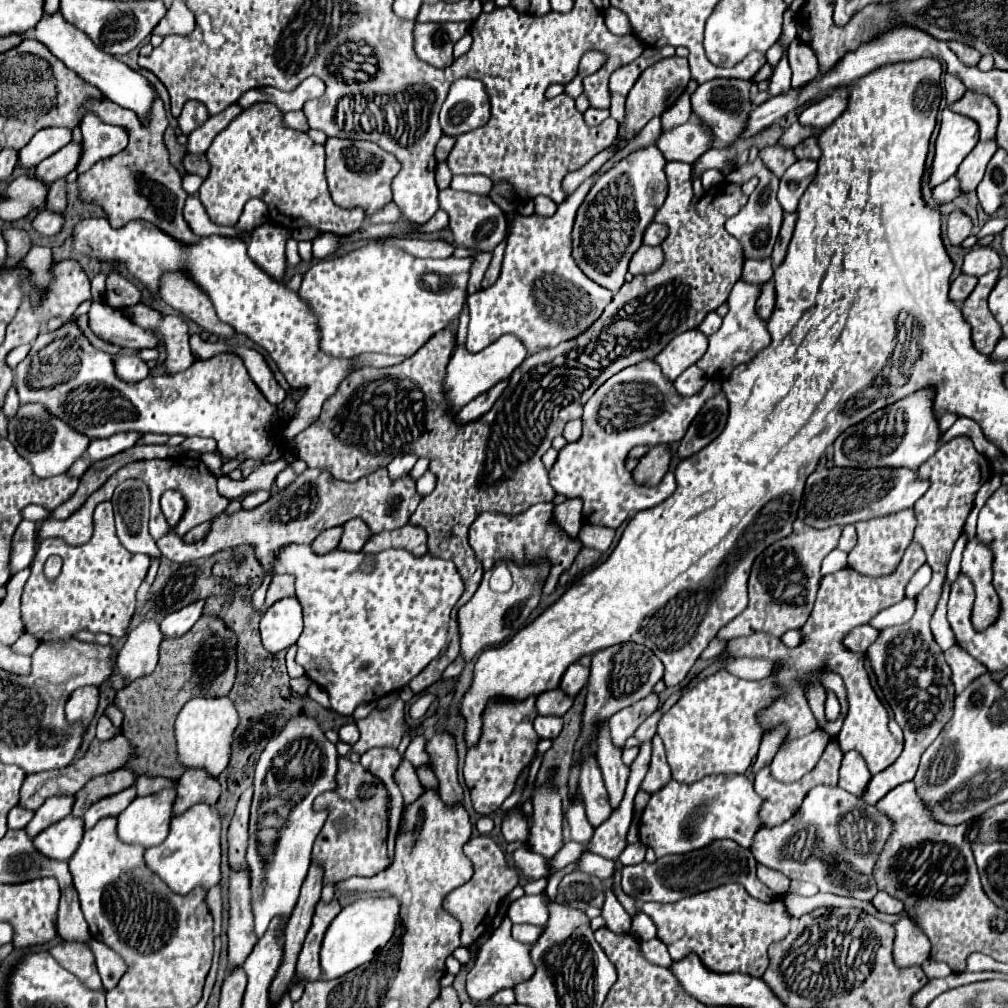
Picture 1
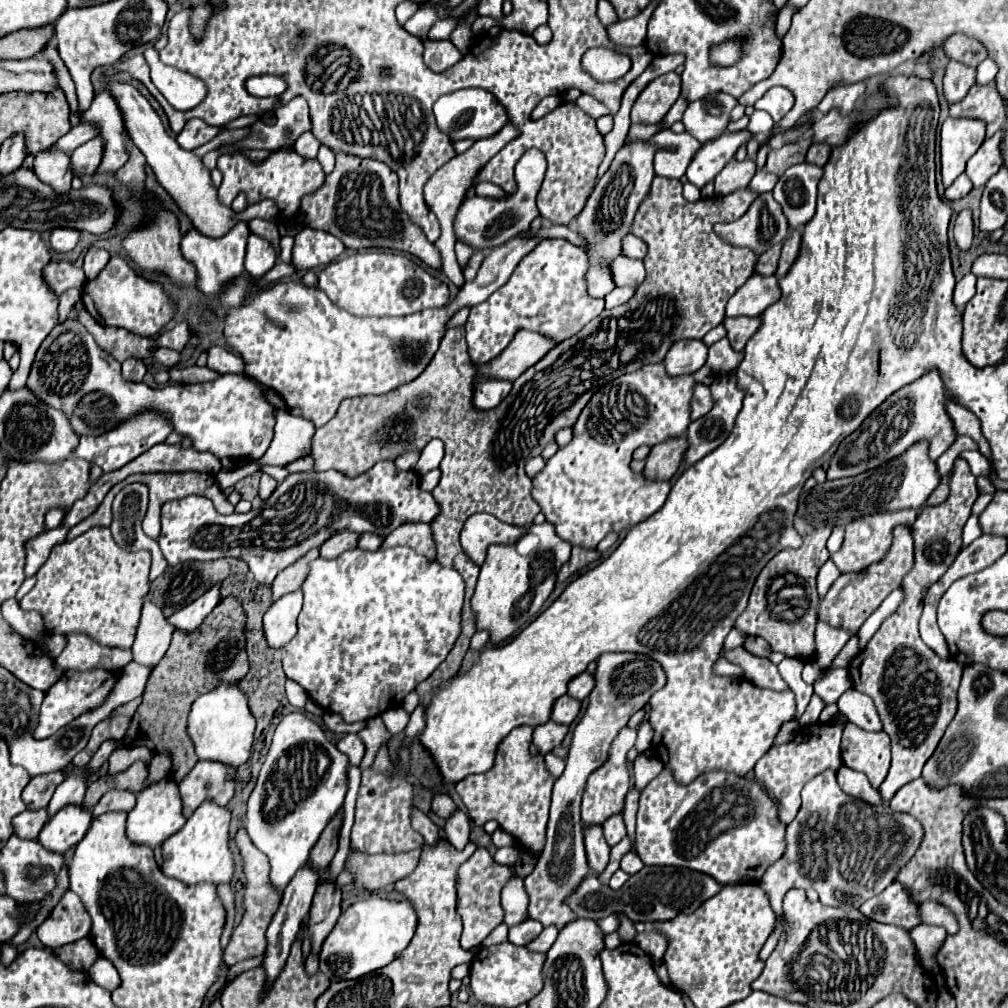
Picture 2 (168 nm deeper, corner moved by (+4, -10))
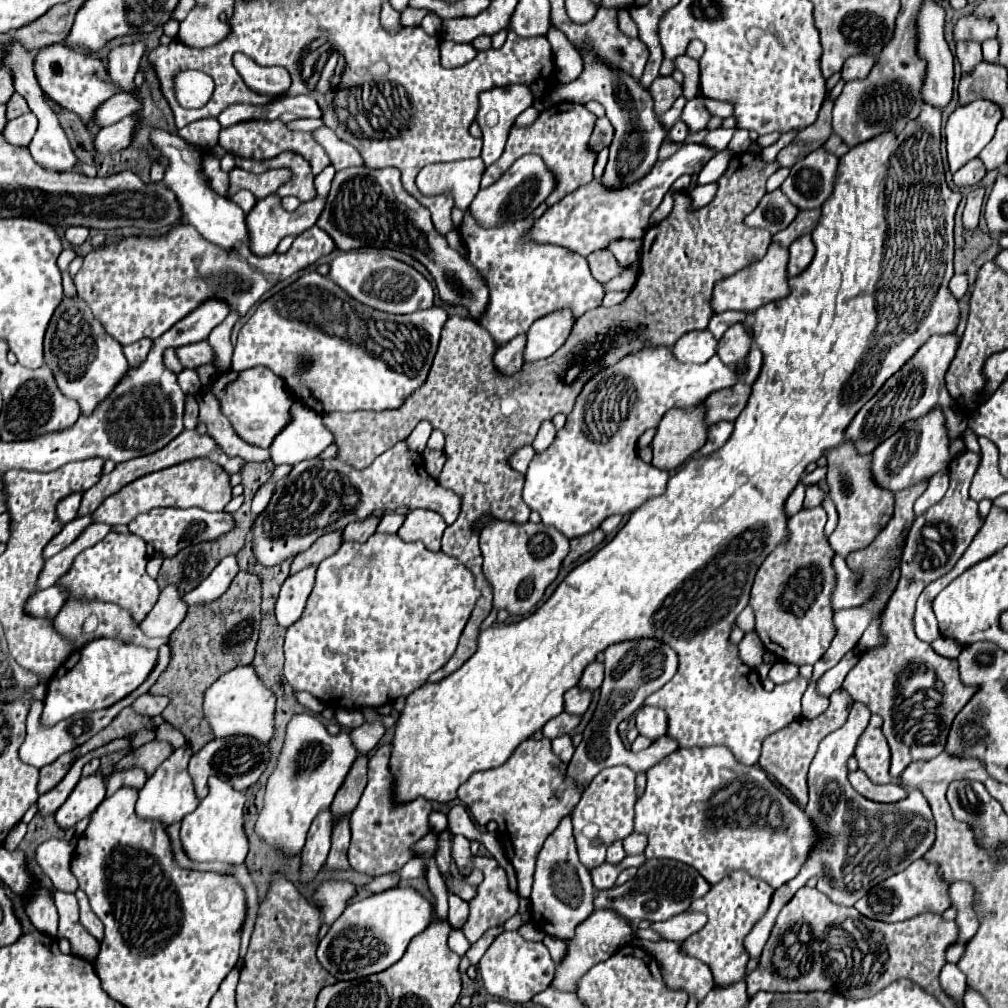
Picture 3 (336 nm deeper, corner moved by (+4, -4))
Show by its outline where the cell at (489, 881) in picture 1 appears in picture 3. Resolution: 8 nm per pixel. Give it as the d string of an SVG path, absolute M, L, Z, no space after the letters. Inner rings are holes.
M473 856L471 864L473 864L473 868L483 872L483 882L477 886L477 894L469 900L469 918L463 924L463 928L461 928L465 938L473 944L473 942L477 942L477 938L483 936L483 932L487 932L493 926L501 926L507 918L511 918L517 912L517 908L519 908L519 898L517 898L515 892L511 892L509 882L507 882L507 874L497 864L495 858Z

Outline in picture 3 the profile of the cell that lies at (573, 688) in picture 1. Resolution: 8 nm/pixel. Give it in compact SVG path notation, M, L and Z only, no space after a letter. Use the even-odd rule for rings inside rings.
M591 662L585 668L585 672L583 672L581 680L579 680L579 688L597 690L601 686L601 682L603 682L603 664L601 662Z

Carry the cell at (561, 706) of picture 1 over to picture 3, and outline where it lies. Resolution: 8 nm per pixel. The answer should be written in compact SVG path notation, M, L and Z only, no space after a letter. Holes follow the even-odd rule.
M579 686L567 690L565 692L565 712L575 714L575 716L583 716L585 710L589 708L587 700L591 702L591 692L589 690L581 690Z

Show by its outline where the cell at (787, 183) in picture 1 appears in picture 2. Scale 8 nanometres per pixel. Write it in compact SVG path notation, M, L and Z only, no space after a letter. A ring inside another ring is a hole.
M801 162L789 168L773 188L775 200L783 206L791 230L803 230L803 226L815 214L817 184L823 176L823 168Z

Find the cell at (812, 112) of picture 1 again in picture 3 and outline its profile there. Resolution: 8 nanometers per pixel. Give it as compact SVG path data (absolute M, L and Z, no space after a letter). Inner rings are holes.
M853 56L845 62L843 70L841 70L841 80L843 82L851 82L851 80L861 80L867 78L867 74L871 72L875 60L869 56Z

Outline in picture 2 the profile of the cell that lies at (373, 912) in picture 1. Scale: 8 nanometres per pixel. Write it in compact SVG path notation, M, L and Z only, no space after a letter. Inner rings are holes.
M379 896L359 900L359 902L351 904L339 916L335 928L325 938L323 948L319 952L319 970L323 974L327 974L331 982L355 980L355 978L361 978L361 976L365 976L369 972L375 972L375 970L383 968L385 964L393 962L409 946L409 942L411 942L411 938L415 934L415 928L417 928L417 914L415 914L413 906L409 904L409 900L387 900L387 898L379 898Z

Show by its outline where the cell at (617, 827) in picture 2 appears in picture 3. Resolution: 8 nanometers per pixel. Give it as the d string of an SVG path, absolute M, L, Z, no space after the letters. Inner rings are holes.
M615 840L613 844L609 844L607 848L607 860L609 862L621 862L625 858L625 850L623 850L623 842L621 840Z

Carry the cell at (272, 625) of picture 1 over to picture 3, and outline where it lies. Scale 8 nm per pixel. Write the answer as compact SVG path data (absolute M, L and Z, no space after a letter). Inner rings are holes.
M309 566L289 576L283 582L279 598L275 602L275 616L277 616L279 626L289 628L303 614L305 602L313 588L313 580L315 580L315 566Z

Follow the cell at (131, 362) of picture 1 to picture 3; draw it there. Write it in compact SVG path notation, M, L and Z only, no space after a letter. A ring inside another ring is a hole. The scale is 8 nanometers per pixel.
M141 338L141 340L137 340L137 342L129 344L129 346L125 346L123 352L125 352L125 358L127 358L129 366L131 366L131 368L141 366L141 364L145 362L145 358L147 358L151 346L153 346L153 340L149 340L149 338Z

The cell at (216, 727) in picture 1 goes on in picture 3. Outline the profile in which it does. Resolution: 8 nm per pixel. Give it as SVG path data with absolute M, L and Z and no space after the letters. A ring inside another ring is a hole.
M237 666L213 682L203 698L203 716L211 726L215 738L249 736L261 744L267 744L273 736L273 712L275 696L257 678L253 666Z

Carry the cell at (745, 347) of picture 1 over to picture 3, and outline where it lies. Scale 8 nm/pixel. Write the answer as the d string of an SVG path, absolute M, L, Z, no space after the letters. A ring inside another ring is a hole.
M771 244L767 254L759 262L755 262L753 266L737 272L737 274L733 274L733 276L729 276L717 284L717 290L713 290L713 308L719 312L725 312L725 310L755 312L763 304L769 304L771 300L785 298L789 294L787 274L785 274L787 258L789 258L787 248Z

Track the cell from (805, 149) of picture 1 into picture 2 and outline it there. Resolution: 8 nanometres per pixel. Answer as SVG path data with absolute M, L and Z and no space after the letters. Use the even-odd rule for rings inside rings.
M813 144L807 152L807 162L817 164L817 166L825 166L829 160L829 152L831 152L829 144Z

